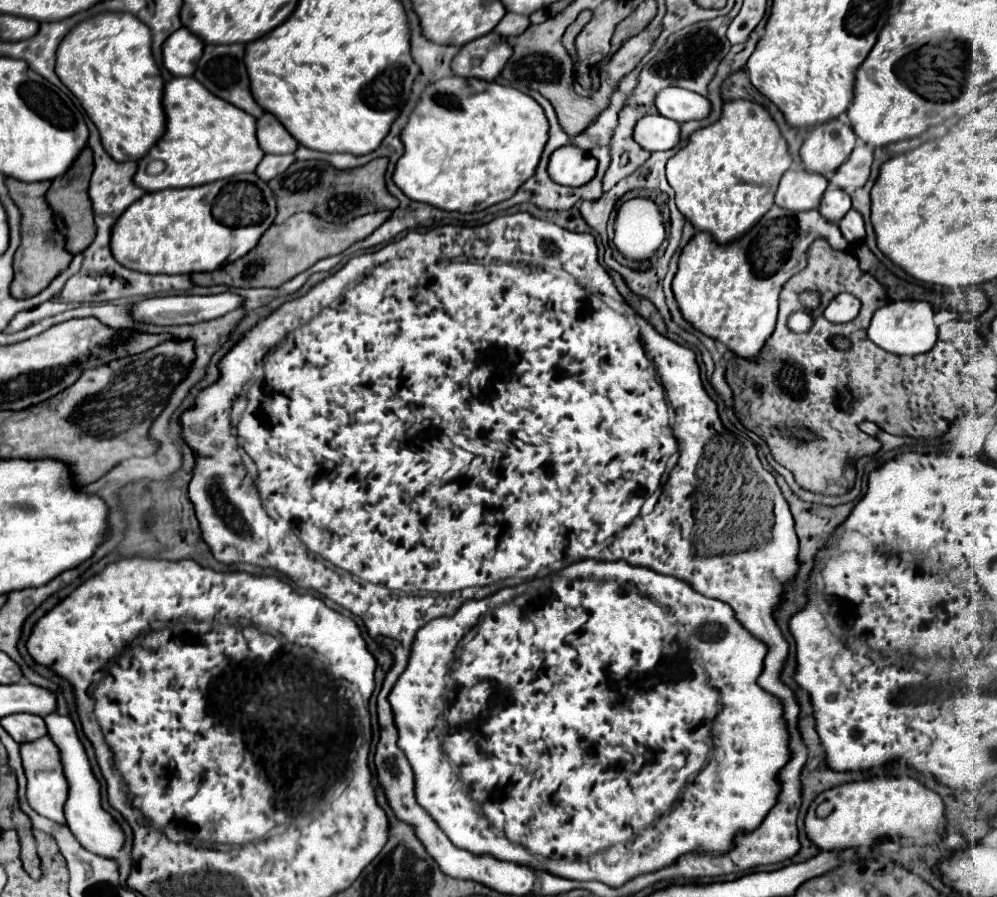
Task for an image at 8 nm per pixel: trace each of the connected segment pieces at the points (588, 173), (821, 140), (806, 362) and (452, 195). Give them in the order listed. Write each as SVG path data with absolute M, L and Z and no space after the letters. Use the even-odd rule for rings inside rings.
M562 146L550 156L548 174L556 184L582 186L596 174L598 160L576 146Z
M838 120L814 128L800 148L802 164L808 172L830 178L850 156L856 146L856 134Z
M816 238L816 240L810 244L810 248L808 248L808 264L806 264L806 268L804 268L804 270L800 270L798 274L794 274L794 276L792 276L792 278L790 278L790 280L782 286L782 292L780 292L780 312L778 312L778 324L776 324L774 336L768 340L768 346L764 346L764 350L760 352L758 362L750 362L750 360L738 358L738 356L734 356L734 354L728 354L728 364L726 364L726 382L728 382L728 386L732 388L732 394L734 394L734 412L736 412L736 416L740 418L742 426L744 426L746 430L750 430L750 432L760 434L760 436L762 436L762 440L764 440L764 442L768 444L768 448L772 450L774 460L776 460L778 464L782 464L784 468L788 468L788 470L794 474L796 482L798 482L804 490L810 490L810 492L814 492L814 494L842 496L842 494L850 492L850 490L852 490L852 486L854 486L854 482L856 482L856 468L854 468L854 462L856 462L858 458L862 458L862 456L876 454L876 452L880 450L880 442L878 442L876 438L872 438L872 436L864 434L864 432L858 428L858 424L860 424L860 422L870 420L870 422L878 424L878 428L880 428L880 430L884 430L884 432L888 432L888 434L900 434L900 436L910 436L910 438L938 438L938 436L942 436L942 434L950 428L950 424L952 424L952 422L960 416L960 412L964 410L964 390L962 390L962 374L960 374L960 370L962 370L962 368L964 368L964 364L966 364L966 362L964 362L964 350L966 350L966 346L968 346L968 340L970 340L972 332L976 332L974 324L972 324L972 322L966 322L966 320L952 320L952 322L944 322L944 324L940 324L938 342L936 342L936 346L934 346L930 352L926 352L926 354L918 354L918 356L894 356L894 354L890 354L890 352L886 352L886 350L878 348L876 344L872 344L872 342L868 340L868 336L866 336L868 318L872 318L872 314L880 308L880 302L886 302L886 290L882 288L882 284L880 284L880 282L876 282L870 274L864 274L864 272L860 270L860 266L858 266L858 260L856 260L852 254L848 254L848 252L836 252L836 250L832 250L832 248L830 248L830 244L826 242L826 238ZM800 290L816 290L816 292L820 292L820 296L822 296L820 306L812 312L812 320L814 320L812 328L810 328L808 332L802 332L802 334L792 332L792 330L788 328L788 318L790 318L790 314L794 314L794 312L800 312L800 310L802 310L802 304L798 302L798 294L800 294ZM842 292L848 292L848 294L856 296L856 298L862 302L860 314L858 314L858 318L856 318L856 320L852 320L852 322L848 322L848 324L830 324L830 322L824 318L824 310L826 310L828 302L830 302L834 296L842 294ZM832 336L844 336L844 338L848 338L848 340L850 340L850 348L848 348L848 350L838 350L838 348L830 342L830 338L832 338ZM846 396L850 396L850 398L852 398L852 404L850 404L850 406L840 406L838 402L840 402L842 398L846 398Z
M462 76L438 80L422 92L418 106L402 130L404 154L396 164L396 186L406 196L412 196L412 200L428 202L440 210L486 210L488 206L512 198L516 190L536 174L548 142L548 130L550 126L542 106L532 96L512 86Z

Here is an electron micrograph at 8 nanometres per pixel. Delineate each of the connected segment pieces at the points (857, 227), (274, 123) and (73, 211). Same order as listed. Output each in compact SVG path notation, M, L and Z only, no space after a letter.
M850 210L844 220L840 220L840 232L850 244L858 244L864 240L864 220L856 210Z
M268 112L258 120L258 140L266 154L292 154L298 148L296 138Z
M84 148L84 152L74 162L74 166L64 176L52 180L52 188L48 190L48 202L52 204L52 210L56 212L58 220L64 226L64 232L68 236L68 252L70 254L82 254L84 248L88 248L96 238L94 210L92 210L92 200L88 196L88 184L90 184L92 170L94 170L92 150Z

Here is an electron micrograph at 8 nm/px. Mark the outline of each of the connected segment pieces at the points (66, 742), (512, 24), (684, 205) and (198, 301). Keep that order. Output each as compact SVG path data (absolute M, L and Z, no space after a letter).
M48 716L44 718L48 724L48 736L54 738L56 746L60 748L60 756L64 758L64 774L66 780L70 784L70 798L68 804L64 806L66 812L66 826L72 830L72 834L76 836L76 840L88 850L94 852L102 858L108 860L116 860L116 856L120 854L122 846L124 846L124 830L120 828L120 824L102 808L102 800L100 800L100 784L92 774L88 756L84 752L84 746L78 738L76 726L72 722L70 716Z
M508 12L500 24L496 26L496 32L510 38L510 36L518 36L522 32L526 32L530 26L530 18L528 16L522 16L522 14L514 14L514 12Z
M734 100L724 104L722 118L718 122L694 132L690 136L690 144L668 160L666 178L676 192L676 206L684 218L698 232L708 232L716 244L730 244L748 234L774 206L774 192L782 174L790 168L790 162L788 146L770 114L760 104Z
M222 292L222 294L212 294L212 296L188 296L188 294L178 294L178 296L158 296L158 298L146 298L138 304L132 306L132 316L136 320L144 322L154 322L162 326L172 326L172 324L196 324L204 320L214 320L220 316L226 316L232 310L242 308L244 296L238 296L234 292Z

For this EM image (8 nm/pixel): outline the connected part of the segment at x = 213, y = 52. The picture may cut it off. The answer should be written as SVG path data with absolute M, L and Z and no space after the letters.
M208 44L198 62L194 78L200 80L212 94L220 96L222 100L228 100L230 104L236 104L240 110L252 114L254 118L260 118L264 110L260 108L260 104L256 104L250 92L250 78L244 64L244 54L246 54L246 44L220 44L220 46Z

